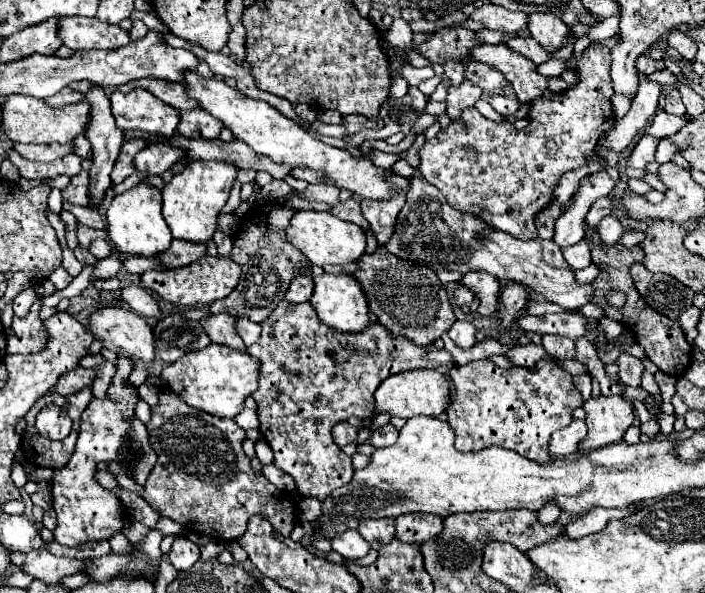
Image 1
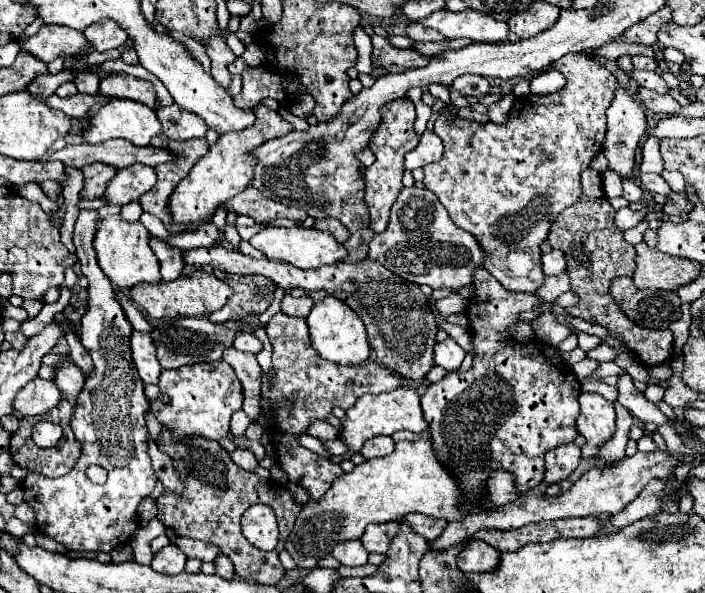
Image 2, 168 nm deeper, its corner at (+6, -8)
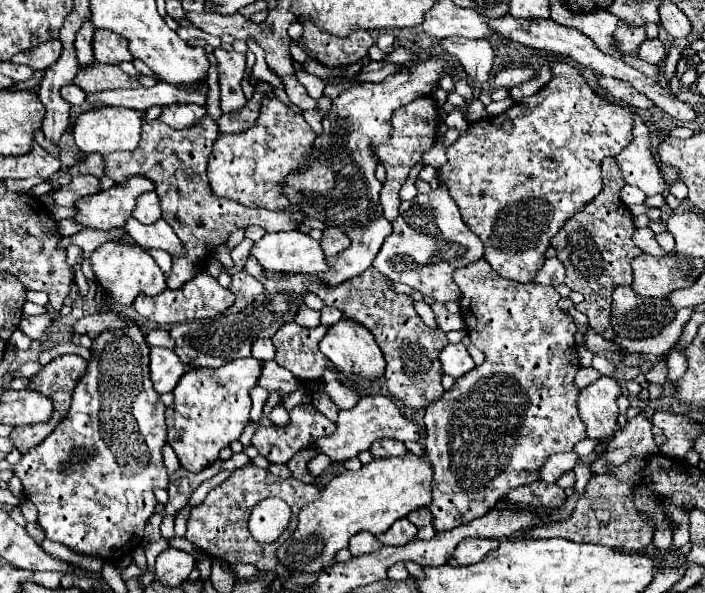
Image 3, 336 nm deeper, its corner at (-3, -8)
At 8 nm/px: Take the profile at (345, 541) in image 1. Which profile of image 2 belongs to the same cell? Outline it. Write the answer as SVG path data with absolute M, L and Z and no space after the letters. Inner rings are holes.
M353 539L353 541L341 541L333 547L333 557L341 563L341 565L365 565L367 563L367 551L365 547L361 545L359 539Z

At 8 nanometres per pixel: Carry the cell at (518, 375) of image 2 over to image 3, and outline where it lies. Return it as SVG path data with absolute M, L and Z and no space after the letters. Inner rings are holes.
M480 259L476 261L474 265L468 265L468 267L462 267L462 269L456 269L454 271L454 281L460 285L462 289L462 299L460 299L460 313L464 315L464 321L466 321L466 329L468 329L468 337L472 339L472 345L478 347L486 359L480 367L474 367L472 371L468 371L466 375L458 377L454 387L444 391L444 395L436 401L432 401L428 407L426 407L426 413L424 413L424 423L426 423L426 455L430 457L430 463L434 465L434 501L430 505L430 511L434 515L432 519L432 525L436 531L446 531L446 529L454 529L458 525L464 525L464 523L470 523L472 519L476 517L482 517L486 515L490 509L494 509L504 495L508 495L512 489L516 487L524 487L524 485L530 485L534 481L540 479L540 467L548 461L550 455L554 453L562 453L562 451L572 451L574 445L582 439L586 439L586 427L580 419L580 413L578 413L578 405L576 405L576 399L580 395L580 389L576 387L574 383L574 375L580 367L580 361L578 361L578 353L576 353L576 343L574 343L574 333L578 331L576 323L572 321L572 317L564 311L558 309L558 299L560 295L556 293L554 287L546 287L546 285L540 285L540 283L530 283L530 285L518 285L514 281L506 281L504 277L500 277L486 259Z

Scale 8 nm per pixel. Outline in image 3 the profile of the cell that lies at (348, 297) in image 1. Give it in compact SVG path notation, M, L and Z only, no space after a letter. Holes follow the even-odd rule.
M342 317L338 323L328 325L318 347L342 373L346 373L346 377L378 379L384 373L384 357L372 333L364 325L360 325L358 321L350 321L348 317Z

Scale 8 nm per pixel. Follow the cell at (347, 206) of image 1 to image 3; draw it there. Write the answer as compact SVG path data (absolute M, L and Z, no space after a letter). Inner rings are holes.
M326 227L324 229L324 237L322 237L320 243L322 243L322 249L324 249L326 257L332 257L332 255L344 251L350 245L350 239L348 239L348 235L342 229Z

